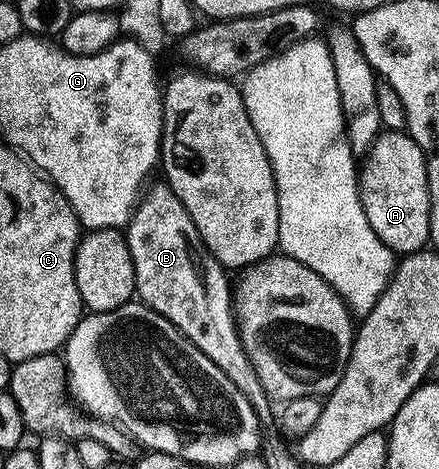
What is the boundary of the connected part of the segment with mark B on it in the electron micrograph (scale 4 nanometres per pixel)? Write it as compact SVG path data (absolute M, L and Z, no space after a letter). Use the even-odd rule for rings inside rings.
M159 183L146 192L126 228L125 236L134 261L136 294L140 302L178 327L200 353L245 395L260 422L267 422L273 402L241 345L232 313L228 274L202 242L196 242L195 249L191 247L187 237L198 238L199 232L184 205L166 184Z

